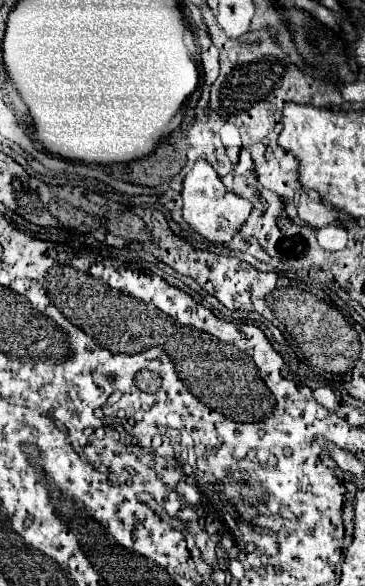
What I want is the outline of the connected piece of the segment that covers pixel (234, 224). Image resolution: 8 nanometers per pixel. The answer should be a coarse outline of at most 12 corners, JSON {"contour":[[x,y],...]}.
{"contour":[[203,158],[187,172],[183,218],[229,242],[253,208]]}

